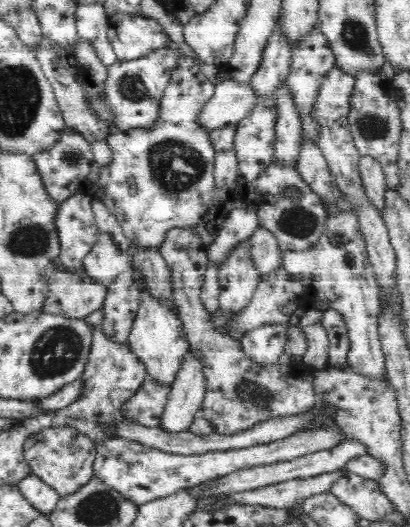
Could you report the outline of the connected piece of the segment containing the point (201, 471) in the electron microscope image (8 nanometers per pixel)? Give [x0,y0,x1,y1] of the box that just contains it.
[93,425,344,505]

